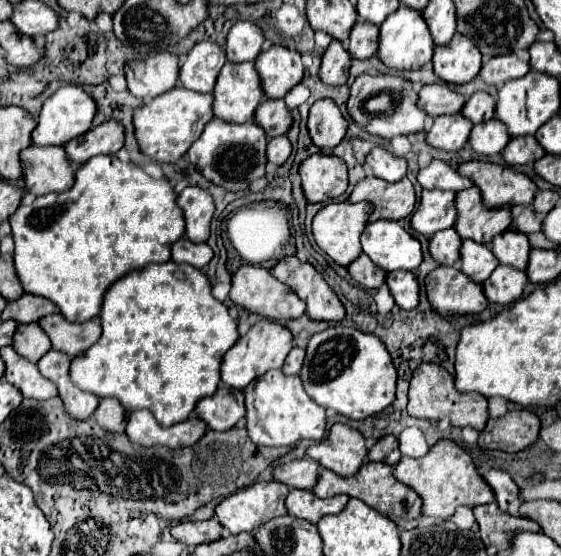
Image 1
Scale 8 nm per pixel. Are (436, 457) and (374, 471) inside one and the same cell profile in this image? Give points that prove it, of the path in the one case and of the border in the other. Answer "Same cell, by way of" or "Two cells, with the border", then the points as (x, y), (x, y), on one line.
Two cells, with the border (393, 468), (393, 476), (399, 482), (401, 482), (401, 484), (405, 484), (405, 486), (412, 488), (421, 497), (422, 515)

